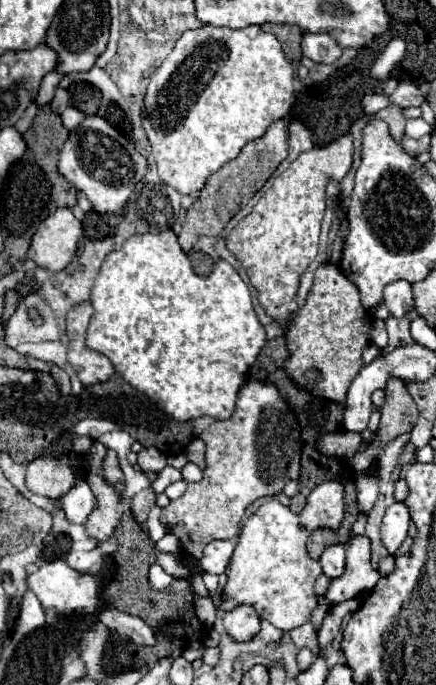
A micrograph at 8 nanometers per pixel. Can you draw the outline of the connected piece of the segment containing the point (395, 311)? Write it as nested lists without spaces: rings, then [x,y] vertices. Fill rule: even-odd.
[[[397,280],[397,282],[387,284],[383,302],[385,302],[391,316],[403,318],[407,312],[411,312],[415,308],[413,294],[411,294],[411,284],[405,282],[405,280]]]

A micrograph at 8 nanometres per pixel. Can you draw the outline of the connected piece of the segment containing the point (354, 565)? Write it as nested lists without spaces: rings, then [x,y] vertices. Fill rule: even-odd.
[[[351,536],[347,546],[347,570],[343,578],[333,578],[323,598],[329,606],[355,598],[361,592],[369,592],[379,580],[379,572],[371,566],[371,546],[367,536]]]

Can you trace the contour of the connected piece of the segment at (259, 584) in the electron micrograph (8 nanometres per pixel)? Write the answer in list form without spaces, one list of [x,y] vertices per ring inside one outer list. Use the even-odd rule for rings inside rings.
[[[323,482],[313,488],[299,516],[271,498],[243,524],[229,562],[227,584],[221,592],[223,600],[231,600],[233,606],[253,606],[261,618],[281,630],[293,630],[311,620],[311,612],[317,606],[313,584],[321,574],[321,566],[307,556],[305,544],[309,534],[317,530],[317,498],[337,498],[341,502],[341,484]]]

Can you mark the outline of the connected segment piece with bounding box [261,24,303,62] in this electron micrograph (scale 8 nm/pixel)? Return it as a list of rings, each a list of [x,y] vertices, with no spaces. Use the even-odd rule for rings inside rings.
[[[263,24],[261,26],[263,30],[275,34],[275,38],[281,42],[283,46],[283,52],[287,56],[289,62],[295,62],[295,60],[301,60],[301,38],[303,38],[303,32],[297,28],[297,26],[287,26],[287,24]]]

